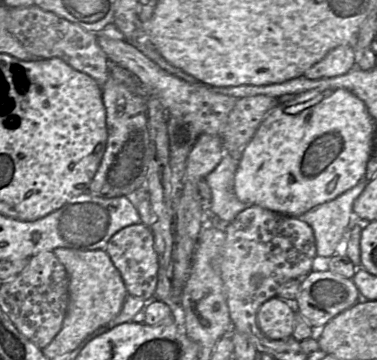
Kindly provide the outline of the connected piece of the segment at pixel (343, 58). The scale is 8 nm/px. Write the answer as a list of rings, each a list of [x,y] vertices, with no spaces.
[[[352,44],[340,45],[329,51],[320,61],[308,68],[303,76],[318,80],[344,75],[355,67],[355,50]]]

